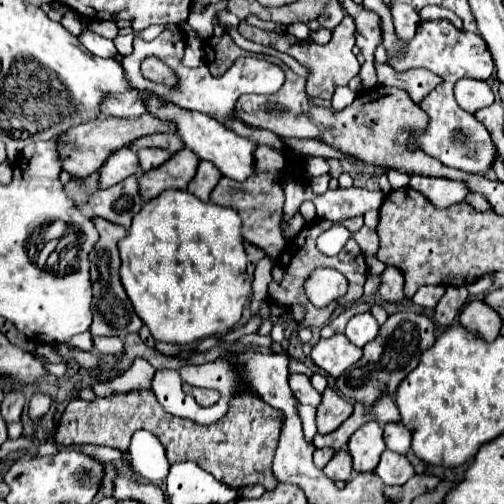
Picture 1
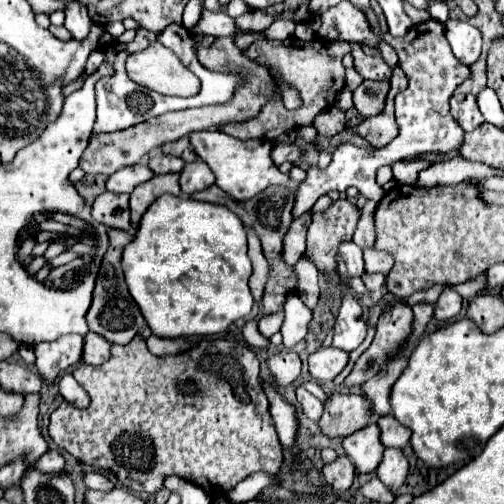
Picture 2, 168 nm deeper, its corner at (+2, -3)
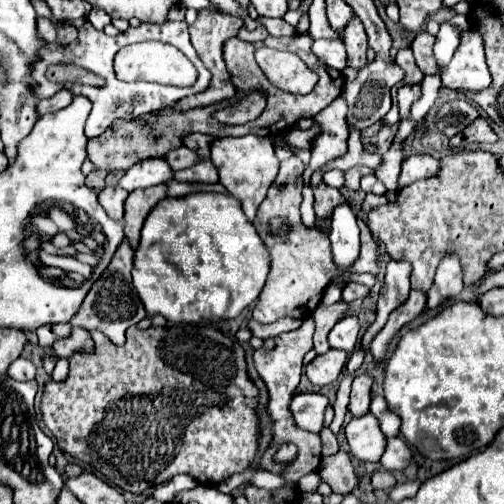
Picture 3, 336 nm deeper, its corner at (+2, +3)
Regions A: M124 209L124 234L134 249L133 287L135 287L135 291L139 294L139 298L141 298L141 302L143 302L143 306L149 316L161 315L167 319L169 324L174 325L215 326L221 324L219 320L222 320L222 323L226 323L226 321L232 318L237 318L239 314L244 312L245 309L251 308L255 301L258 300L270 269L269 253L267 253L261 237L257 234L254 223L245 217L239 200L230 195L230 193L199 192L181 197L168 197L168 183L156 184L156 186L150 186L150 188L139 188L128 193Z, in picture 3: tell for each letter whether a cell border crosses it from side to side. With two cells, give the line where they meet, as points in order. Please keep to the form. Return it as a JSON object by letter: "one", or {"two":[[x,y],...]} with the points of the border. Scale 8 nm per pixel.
{"A":{"two":[[167,197],[163,197],[144,218],[135,249]]}}

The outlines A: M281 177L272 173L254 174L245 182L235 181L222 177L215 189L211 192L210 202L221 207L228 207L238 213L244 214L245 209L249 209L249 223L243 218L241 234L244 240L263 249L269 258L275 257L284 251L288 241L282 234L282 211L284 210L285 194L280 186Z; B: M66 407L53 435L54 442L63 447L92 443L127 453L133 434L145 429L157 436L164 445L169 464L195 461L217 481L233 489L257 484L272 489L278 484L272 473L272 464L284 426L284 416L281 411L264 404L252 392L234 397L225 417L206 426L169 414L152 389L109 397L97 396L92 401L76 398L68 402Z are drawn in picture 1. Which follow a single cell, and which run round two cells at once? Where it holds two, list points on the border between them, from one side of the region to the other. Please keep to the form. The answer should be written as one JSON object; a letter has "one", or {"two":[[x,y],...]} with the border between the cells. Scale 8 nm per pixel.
{"A":"one","B":"one"}

